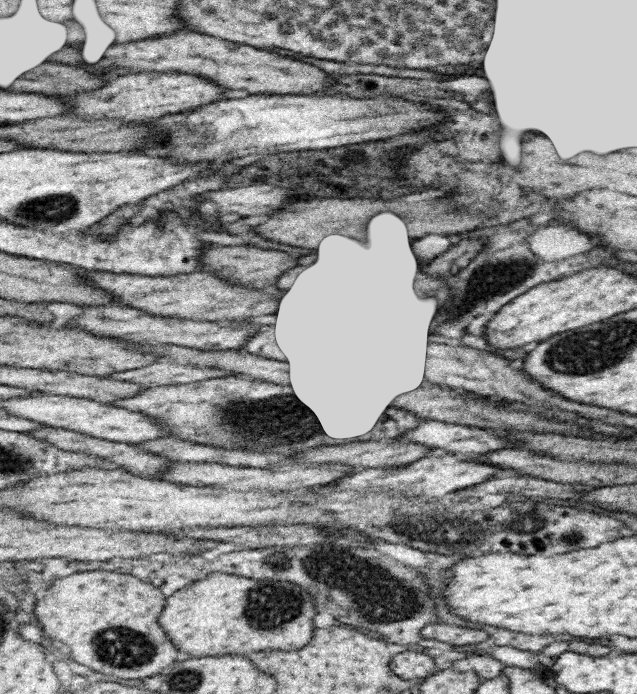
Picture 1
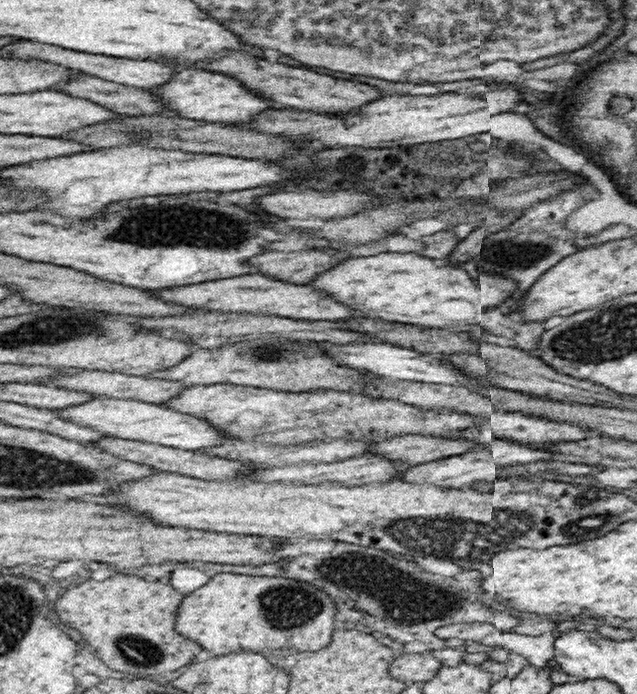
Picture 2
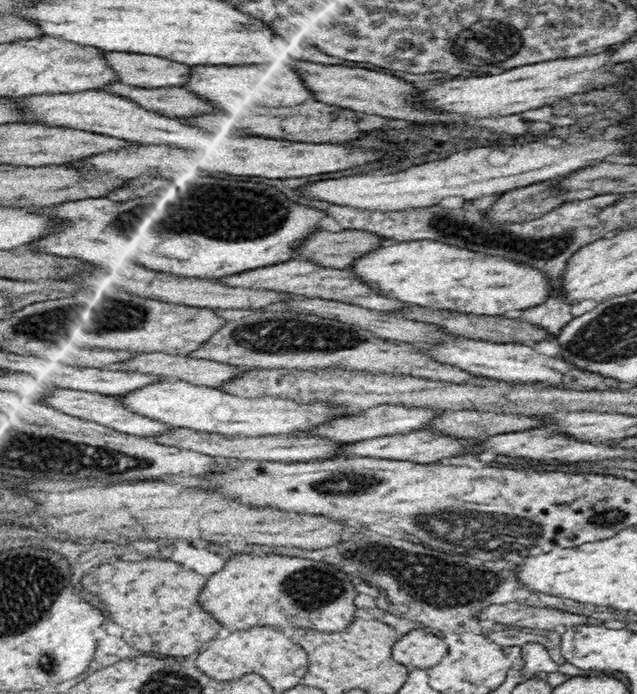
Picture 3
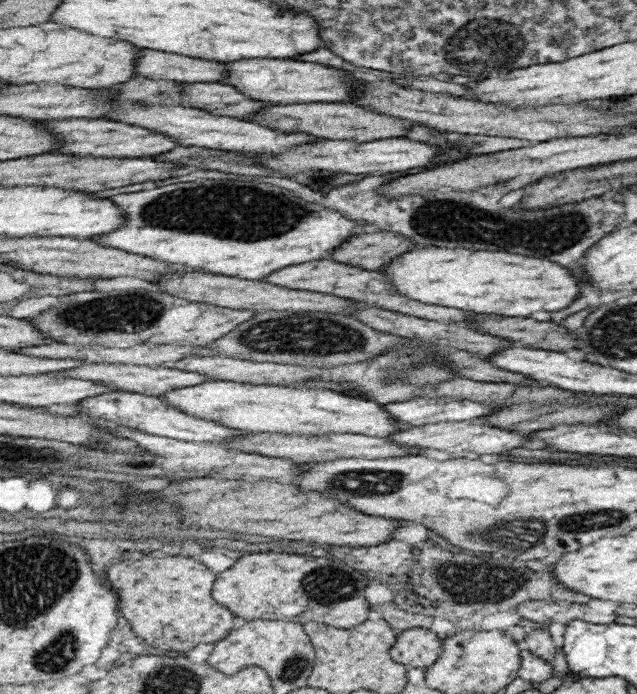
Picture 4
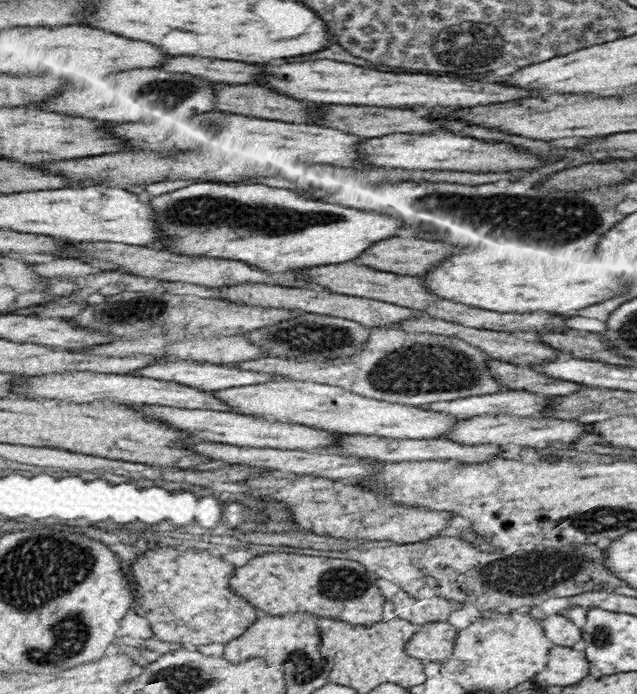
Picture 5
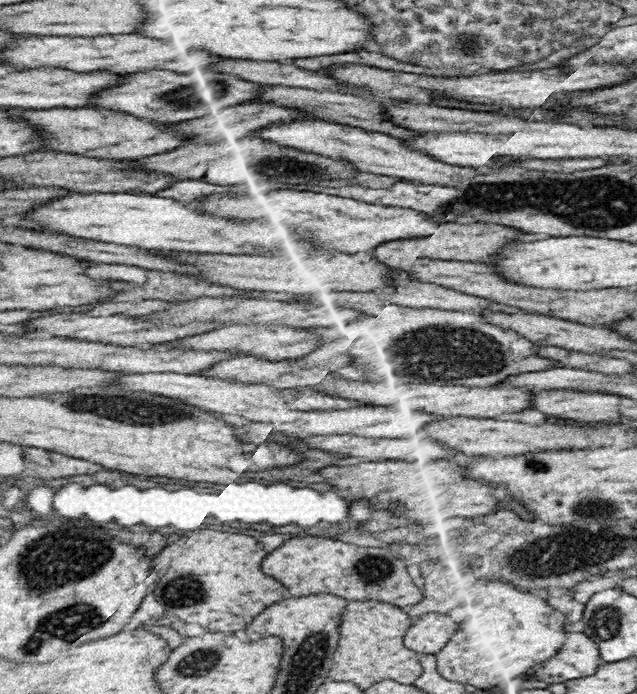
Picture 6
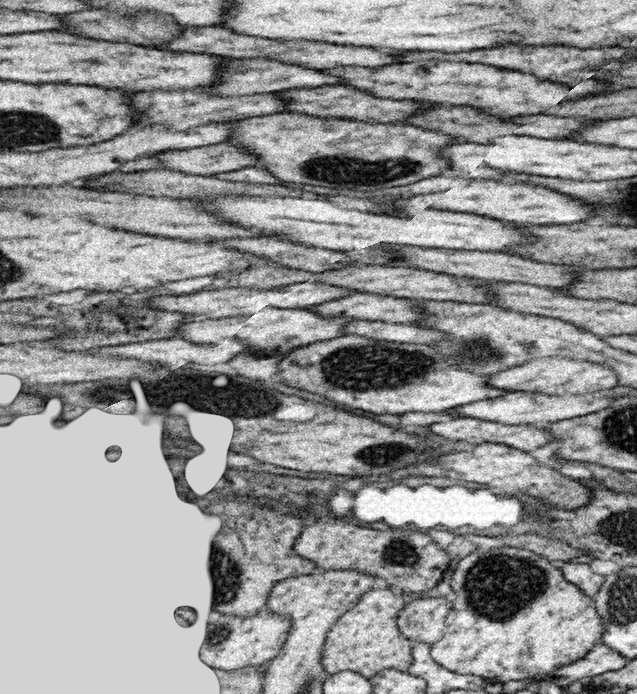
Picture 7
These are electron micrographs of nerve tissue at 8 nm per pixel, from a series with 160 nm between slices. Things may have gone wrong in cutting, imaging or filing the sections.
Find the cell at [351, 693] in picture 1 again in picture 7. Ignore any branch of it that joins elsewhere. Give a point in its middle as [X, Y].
[367, 639]

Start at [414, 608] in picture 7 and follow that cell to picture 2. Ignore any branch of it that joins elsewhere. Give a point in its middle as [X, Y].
[411, 667]

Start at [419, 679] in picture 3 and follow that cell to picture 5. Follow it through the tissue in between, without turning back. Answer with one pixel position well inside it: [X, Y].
[440, 691]

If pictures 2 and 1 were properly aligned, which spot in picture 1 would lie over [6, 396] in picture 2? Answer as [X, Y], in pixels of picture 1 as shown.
[6, 389]

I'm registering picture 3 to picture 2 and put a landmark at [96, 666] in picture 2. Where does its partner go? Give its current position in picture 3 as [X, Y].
[100, 655]

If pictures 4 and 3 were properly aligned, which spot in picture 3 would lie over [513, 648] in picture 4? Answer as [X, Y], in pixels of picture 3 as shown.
[517, 644]

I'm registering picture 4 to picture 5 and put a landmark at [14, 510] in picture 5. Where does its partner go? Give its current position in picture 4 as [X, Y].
[17, 505]

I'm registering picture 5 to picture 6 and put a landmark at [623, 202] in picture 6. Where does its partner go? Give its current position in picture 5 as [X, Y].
[606, 214]

